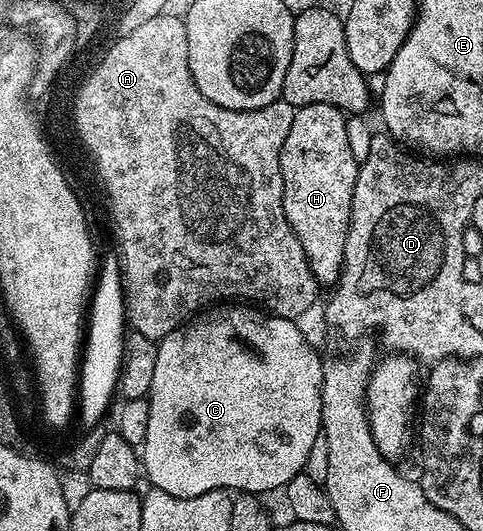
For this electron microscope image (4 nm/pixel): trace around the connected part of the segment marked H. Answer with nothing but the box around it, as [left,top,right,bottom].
[280,104,359,288]

